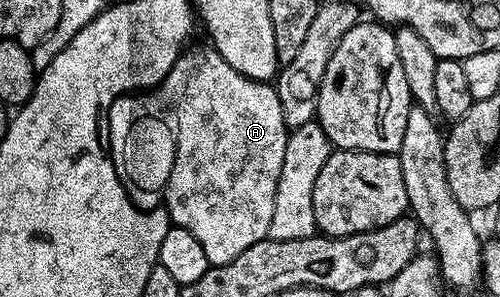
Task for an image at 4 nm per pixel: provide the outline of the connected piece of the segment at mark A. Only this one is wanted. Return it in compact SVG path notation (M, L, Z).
M210 45L191 49L184 49L181 55L183 66L191 66L197 74L189 74L189 94L185 94L183 106L174 118L175 159L161 202L167 209L171 225L193 232L208 263L220 266L237 260L245 248L253 248L253 244L267 237L269 223L273 221L273 200L277 200L277 180L285 160L289 128L281 112L281 100L271 82L258 82L237 72L237 68L225 64Z

